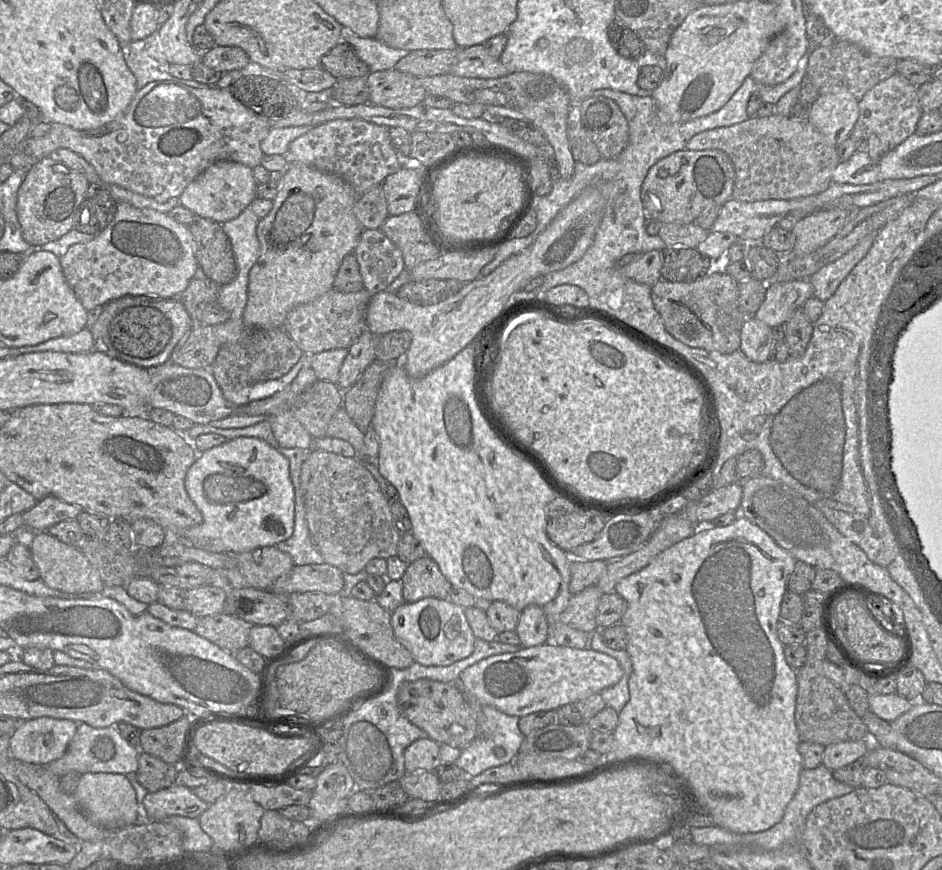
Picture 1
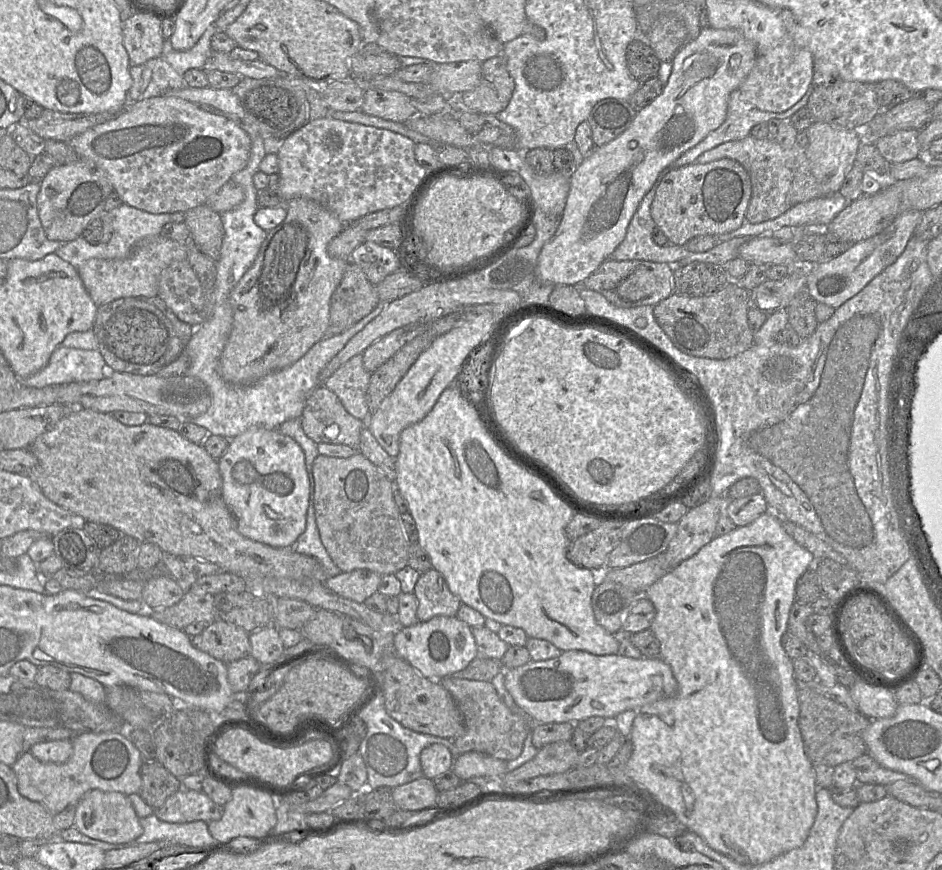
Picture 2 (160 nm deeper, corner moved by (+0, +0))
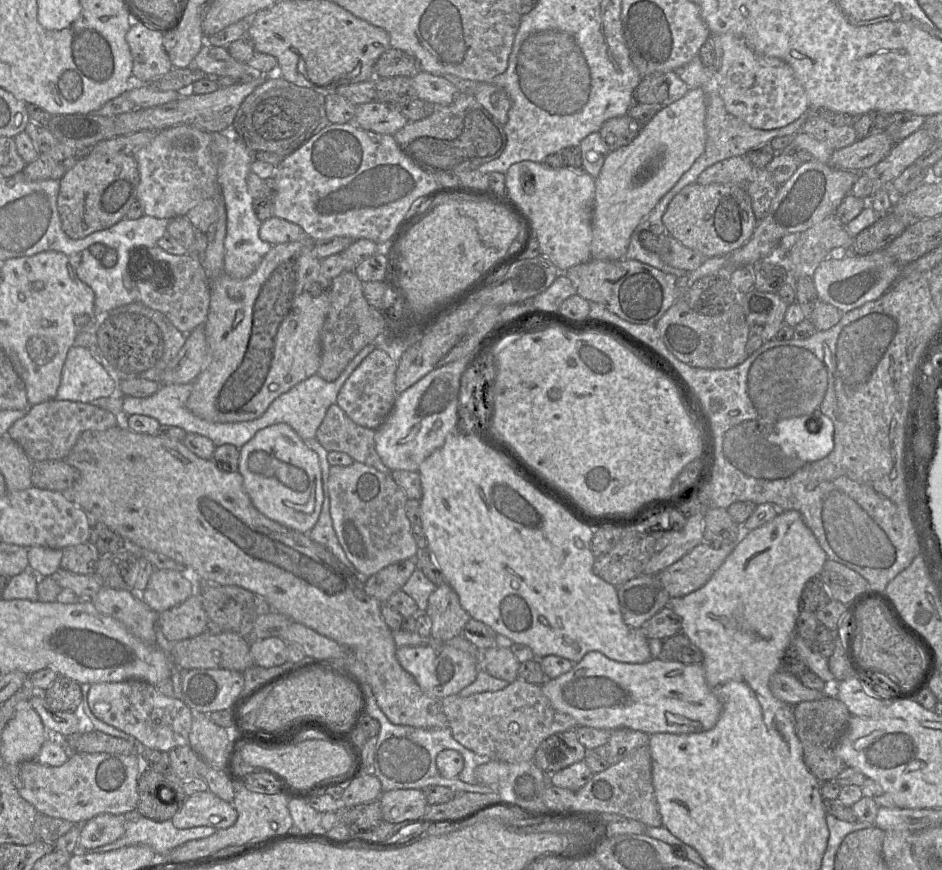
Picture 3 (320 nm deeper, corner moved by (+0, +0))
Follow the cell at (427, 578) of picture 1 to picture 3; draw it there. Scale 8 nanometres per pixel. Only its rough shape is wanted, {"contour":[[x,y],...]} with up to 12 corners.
{"contour":[[448,583],[437,586],[426,609],[431,636],[461,635],[470,615]]}

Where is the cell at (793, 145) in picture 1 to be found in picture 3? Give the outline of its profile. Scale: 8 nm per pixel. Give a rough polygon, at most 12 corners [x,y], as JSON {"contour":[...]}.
{"contour":[[746,156],[716,162],[701,185],[735,184],[746,190],[758,222],[779,186],[767,168]]}

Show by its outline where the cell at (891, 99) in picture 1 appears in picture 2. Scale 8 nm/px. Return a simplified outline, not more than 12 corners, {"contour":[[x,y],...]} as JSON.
{"contour":[[900,130],[875,145],[890,165],[920,156],[919,130]]}

